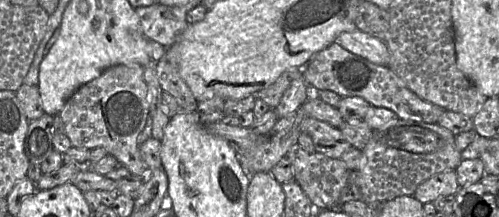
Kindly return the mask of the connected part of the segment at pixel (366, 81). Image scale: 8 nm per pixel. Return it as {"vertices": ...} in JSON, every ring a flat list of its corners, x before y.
{"vertices":[[335,42,313,54,302,68,302,74,311,90,330,90,341,98,361,97,372,107,390,109,403,120,436,124,445,111,418,97,388,66,374,64]]}

